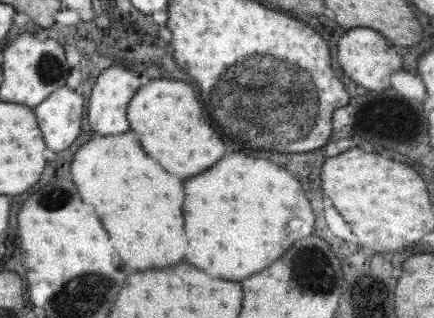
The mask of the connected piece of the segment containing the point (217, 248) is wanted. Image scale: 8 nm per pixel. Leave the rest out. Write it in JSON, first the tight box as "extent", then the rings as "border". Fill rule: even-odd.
{"extent":[183,154,313,280],"border":[[[231,154],[215,162],[209,170],[185,180],[183,184],[183,218],[189,246],[185,250],[185,262],[203,270],[212,278],[243,280],[257,270],[275,262],[295,240],[313,232],[311,206],[299,188],[299,182],[277,164],[259,158],[247,158],[243,154]]]}

